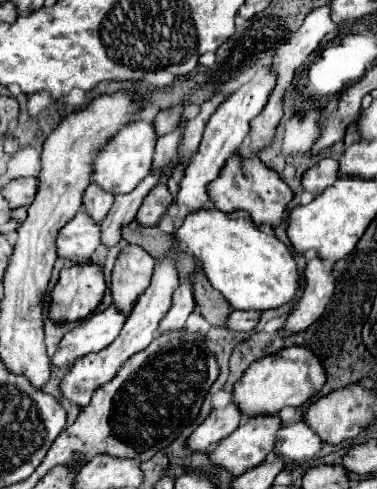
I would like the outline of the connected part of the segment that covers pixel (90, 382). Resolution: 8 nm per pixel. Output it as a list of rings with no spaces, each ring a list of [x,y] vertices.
[[[172,255],[164,257],[164,261],[158,261],[156,267],[154,267],[154,275],[152,275],[152,283],[150,287],[138,297],[132,313],[128,315],[120,335],[106,347],[102,349],[100,353],[90,353],[88,357],[80,357],[80,361],[74,363],[74,367],[70,369],[70,373],[64,377],[62,381],[62,393],[78,403],[80,407],[86,407],[92,399],[92,393],[108,383],[116,373],[118,369],[124,365],[124,361],[128,357],[132,357],[134,353],[138,353],[140,349],[146,349],[148,343],[152,343],[152,339],[156,337],[156,329],[158,329],[158,321],[168,313],[170,309],[170,303],[172,303],[172,293],[174,289],[180,285],[180,279],[178,279],[178,273],[176,273],[176,259]]]

